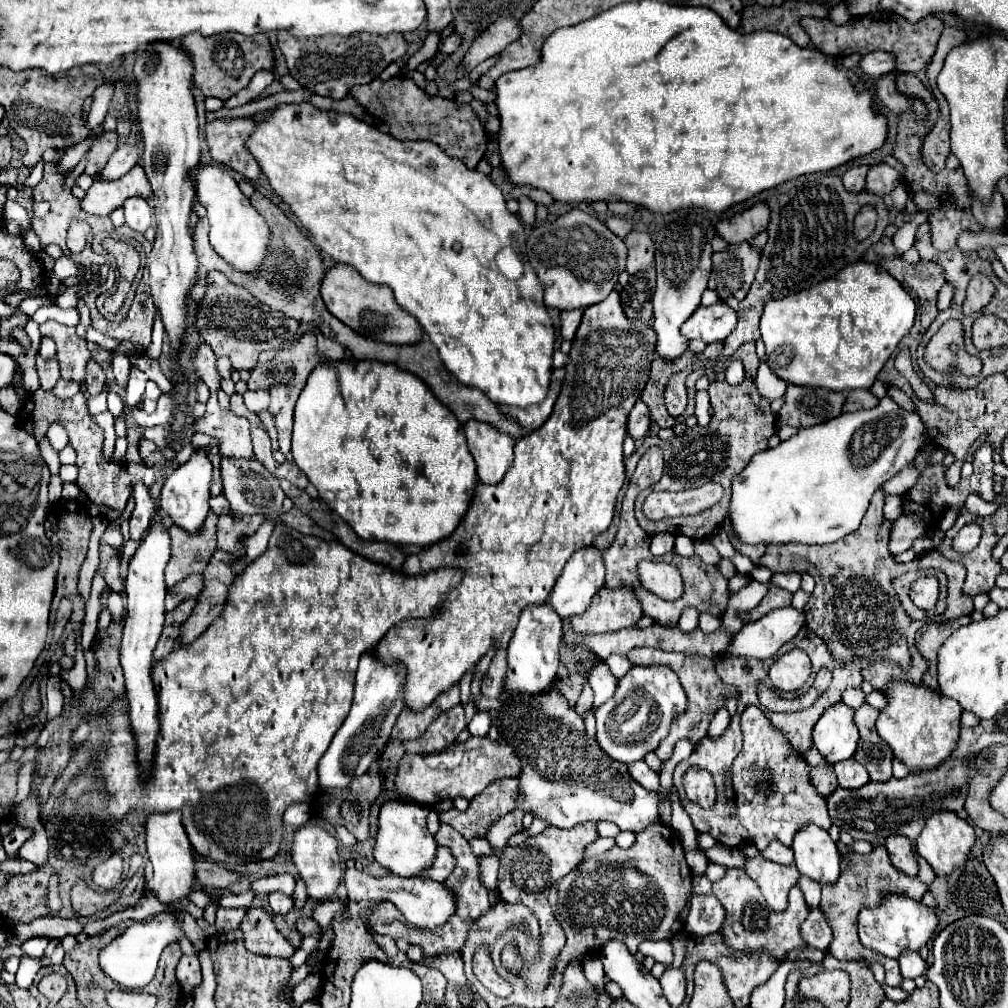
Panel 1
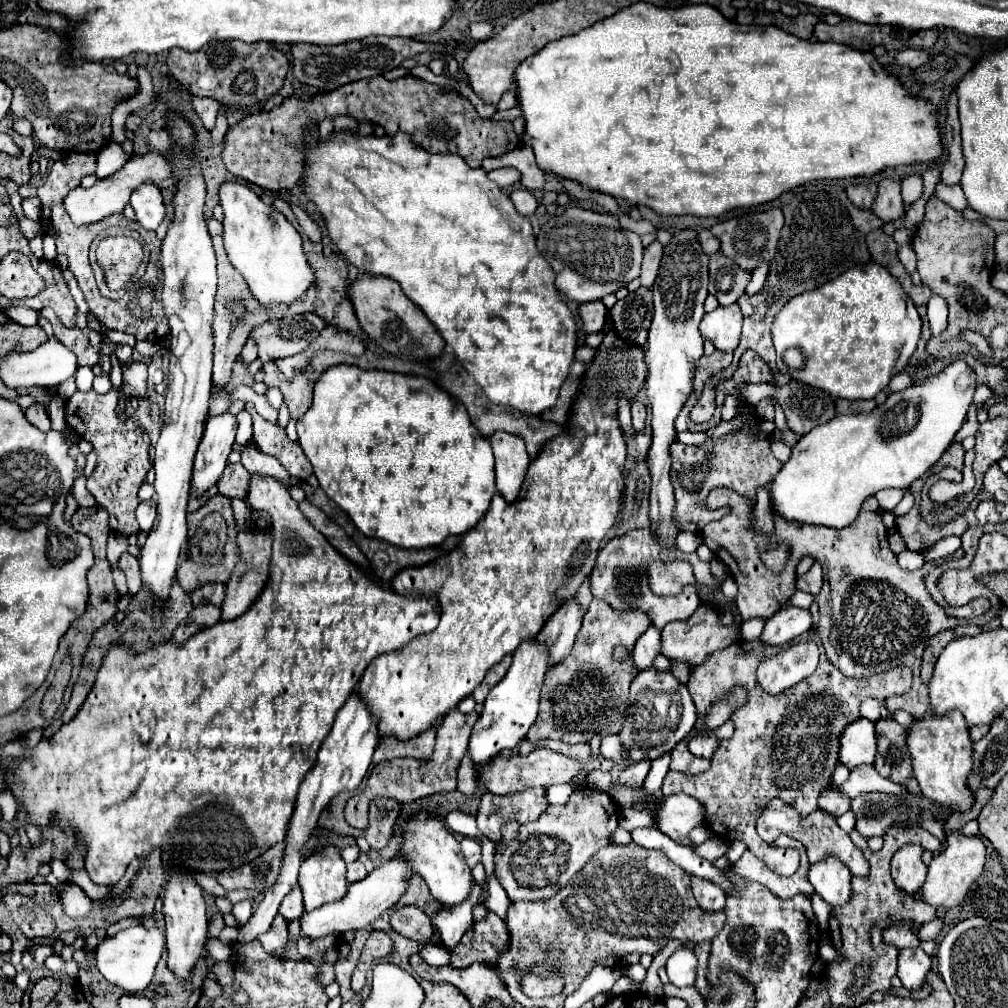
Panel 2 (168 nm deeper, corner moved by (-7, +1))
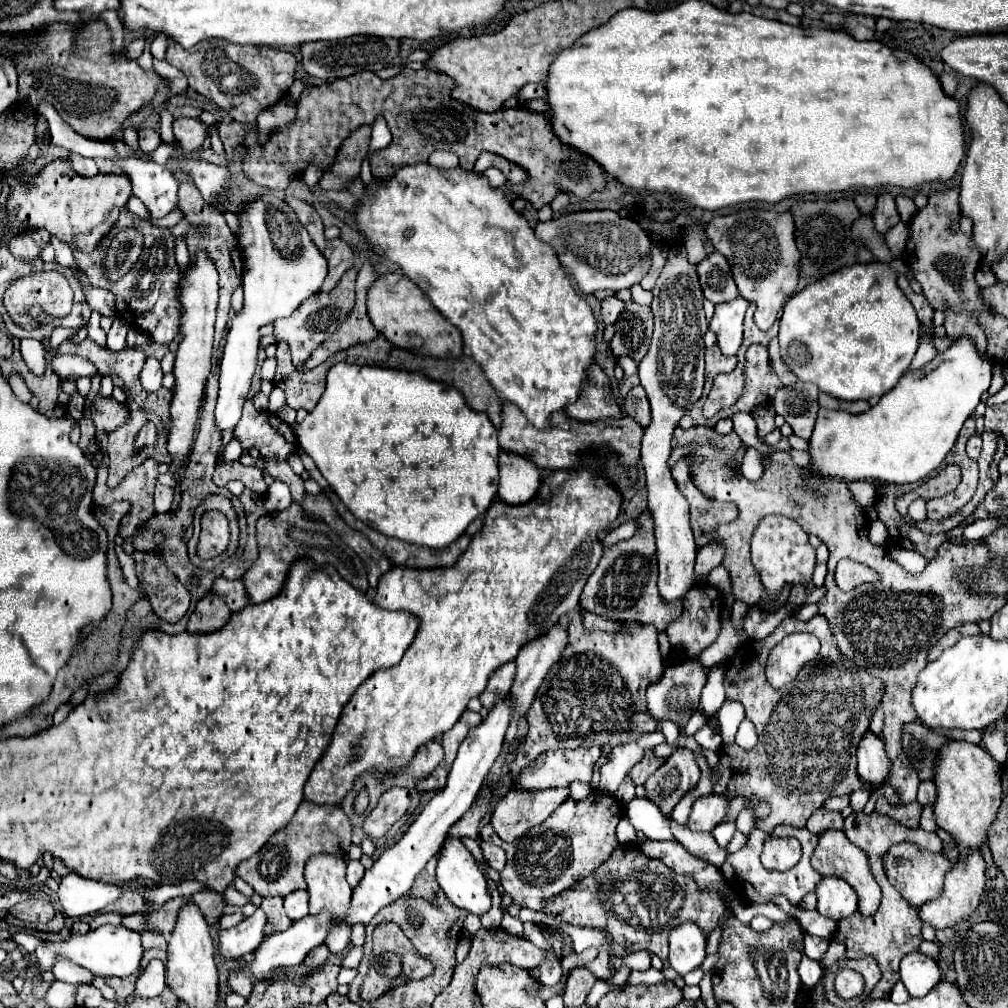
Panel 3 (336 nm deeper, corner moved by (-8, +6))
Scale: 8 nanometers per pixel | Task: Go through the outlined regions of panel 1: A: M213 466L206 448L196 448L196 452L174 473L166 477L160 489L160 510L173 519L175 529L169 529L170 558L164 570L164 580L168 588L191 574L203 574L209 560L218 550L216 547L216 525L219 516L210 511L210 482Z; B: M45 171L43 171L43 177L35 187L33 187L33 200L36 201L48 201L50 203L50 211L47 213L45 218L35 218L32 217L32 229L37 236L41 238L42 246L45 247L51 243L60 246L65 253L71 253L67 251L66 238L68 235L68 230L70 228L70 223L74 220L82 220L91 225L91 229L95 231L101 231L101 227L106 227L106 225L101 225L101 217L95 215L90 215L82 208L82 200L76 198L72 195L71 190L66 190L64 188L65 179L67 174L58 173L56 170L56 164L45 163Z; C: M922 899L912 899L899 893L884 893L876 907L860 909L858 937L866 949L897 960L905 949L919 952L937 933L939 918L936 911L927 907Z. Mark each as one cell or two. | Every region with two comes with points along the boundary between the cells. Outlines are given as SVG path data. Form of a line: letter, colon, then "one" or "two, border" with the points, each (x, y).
A: two, border (210, 511), (205, 517), (200, 531), (191, 534), (175, 525)
B: one
C: one

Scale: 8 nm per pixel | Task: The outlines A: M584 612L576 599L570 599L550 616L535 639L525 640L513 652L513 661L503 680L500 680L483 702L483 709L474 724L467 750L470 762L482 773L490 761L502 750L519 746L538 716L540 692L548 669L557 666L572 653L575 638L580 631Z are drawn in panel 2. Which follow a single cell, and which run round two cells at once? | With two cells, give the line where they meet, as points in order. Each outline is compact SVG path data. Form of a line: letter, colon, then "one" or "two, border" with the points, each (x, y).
A: two, border (536, 638), (546, 651), (548, 656), (546, 665), (549, 668)

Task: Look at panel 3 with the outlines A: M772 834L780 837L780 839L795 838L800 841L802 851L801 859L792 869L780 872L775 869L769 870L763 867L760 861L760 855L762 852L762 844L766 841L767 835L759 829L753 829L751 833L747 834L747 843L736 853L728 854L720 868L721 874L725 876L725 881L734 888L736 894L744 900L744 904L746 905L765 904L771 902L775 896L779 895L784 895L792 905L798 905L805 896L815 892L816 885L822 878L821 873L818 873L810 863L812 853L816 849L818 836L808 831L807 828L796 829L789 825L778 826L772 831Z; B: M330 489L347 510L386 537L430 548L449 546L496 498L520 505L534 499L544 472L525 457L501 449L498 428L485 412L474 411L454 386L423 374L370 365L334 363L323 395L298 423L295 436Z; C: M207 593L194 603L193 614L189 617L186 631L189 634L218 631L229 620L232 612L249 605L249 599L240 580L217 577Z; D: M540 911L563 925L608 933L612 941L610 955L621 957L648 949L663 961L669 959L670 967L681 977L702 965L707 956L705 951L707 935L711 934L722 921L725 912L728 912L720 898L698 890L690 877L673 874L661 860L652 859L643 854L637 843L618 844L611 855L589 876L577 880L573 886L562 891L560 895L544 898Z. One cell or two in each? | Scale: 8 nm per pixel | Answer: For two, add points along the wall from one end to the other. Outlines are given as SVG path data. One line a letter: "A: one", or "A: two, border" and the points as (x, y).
A: one
B: two, border (501, 449), (497, 456), (499, 474), (497, 497)
C: two, border (211, 592), (216, 594), (231, 612)
D: two, border (707, 934), (694, 922), (680, 922), (668, 934), (668, 958)

